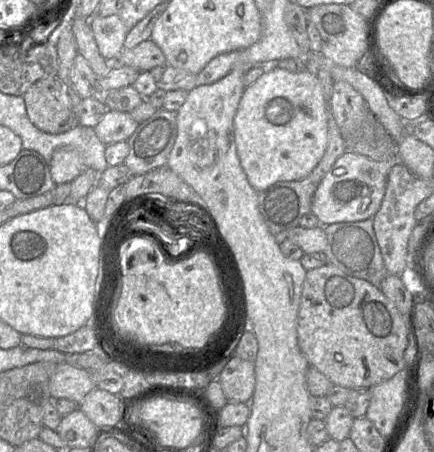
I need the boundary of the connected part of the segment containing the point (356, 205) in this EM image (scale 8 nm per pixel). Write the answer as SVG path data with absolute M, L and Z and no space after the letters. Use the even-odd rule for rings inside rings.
M346 149L319 183L312 199L311 212L322 226L373 218L381 207L392 166L393 162L375 161Z

